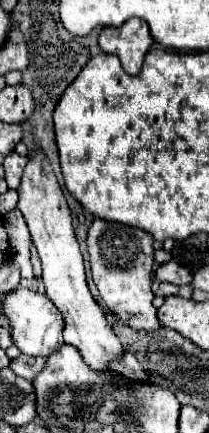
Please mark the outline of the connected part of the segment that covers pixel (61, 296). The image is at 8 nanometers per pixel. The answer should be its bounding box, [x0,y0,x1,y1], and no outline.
[18,148,124,370]

